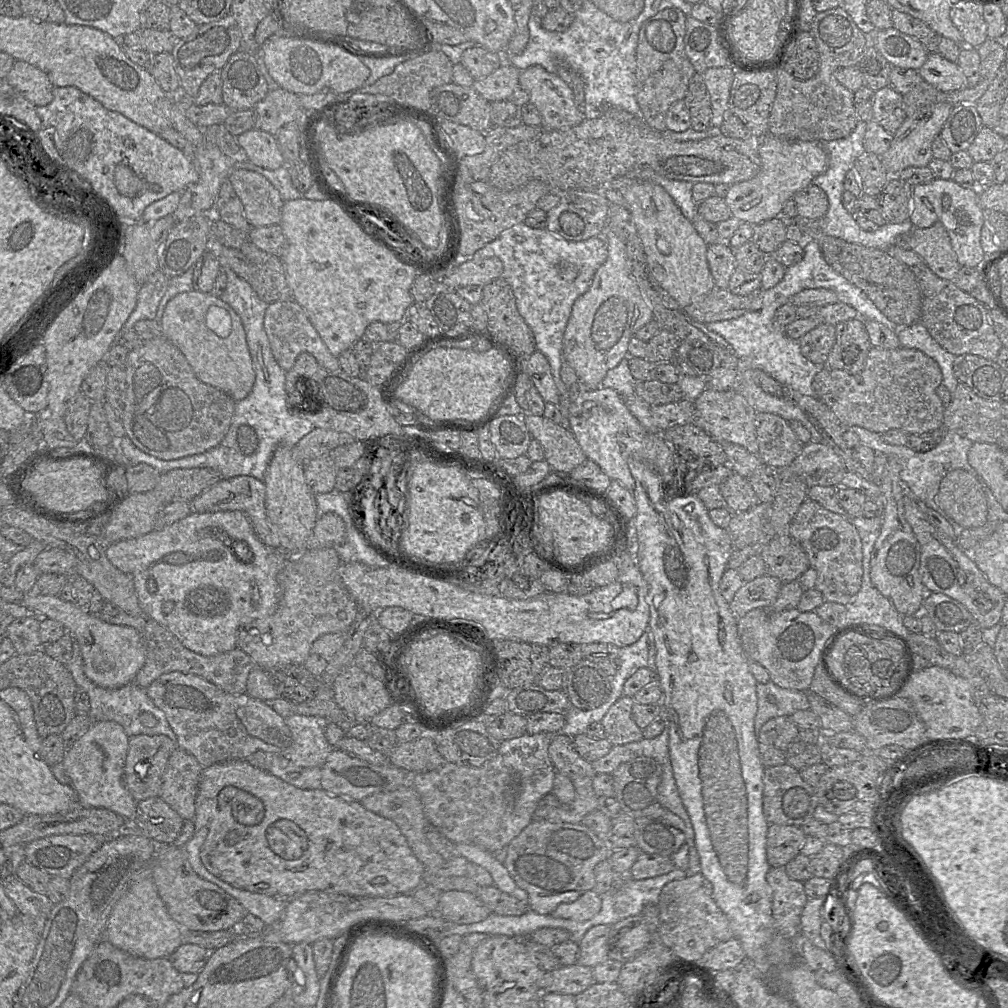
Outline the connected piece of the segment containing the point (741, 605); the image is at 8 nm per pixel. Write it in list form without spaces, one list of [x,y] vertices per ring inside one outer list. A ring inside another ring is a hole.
[[[768,575],[744,582],[729,604],[730,611],[736,619],[740,619],[751,610],[768,609],[777,599],[782,584]]]

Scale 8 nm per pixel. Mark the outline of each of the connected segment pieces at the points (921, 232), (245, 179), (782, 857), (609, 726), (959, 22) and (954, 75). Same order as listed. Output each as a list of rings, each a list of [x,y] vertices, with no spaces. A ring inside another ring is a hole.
[[[941,223],[929,228],[914,228],[910,233],[910,248],[942,279],[953,280],[962,267]]]
[[[238,168],[231,171],[228,180],[243,205],[244,216],[251,228],[279,225],[284,201],[267,178]]]
[[[769,824],[766,838],[766,858],[771,868],[784,868],[800,854],[805,841],[801,827]]]
[[[623,695],[600,721],[605,729],[606,739],[613,746],[622,746],[643,739],[643,730],[633,719],[634,703],[633,697]]]
[[[954,1],[950,9],[950,18],[966,46],[978,48],[988,38],[982,7],[975,3]]]
[[[929,52],[918,73],[924,81],[944,92],[958,91],[966,86],[957,62],[946,59],[939,52]]]

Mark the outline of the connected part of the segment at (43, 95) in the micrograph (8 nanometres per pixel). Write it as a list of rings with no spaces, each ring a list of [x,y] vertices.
[[[15,61],[5,79],[35,106],[46,106],[53,100],[54,86],[48,76],[25,61]]]

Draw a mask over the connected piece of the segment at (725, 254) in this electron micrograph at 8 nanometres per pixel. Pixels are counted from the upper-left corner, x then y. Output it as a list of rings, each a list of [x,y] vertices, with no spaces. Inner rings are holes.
[[[726,242],[715,243],[707,247],[706,257],[716,288],[727,289],[736,268],[734,249]]]

